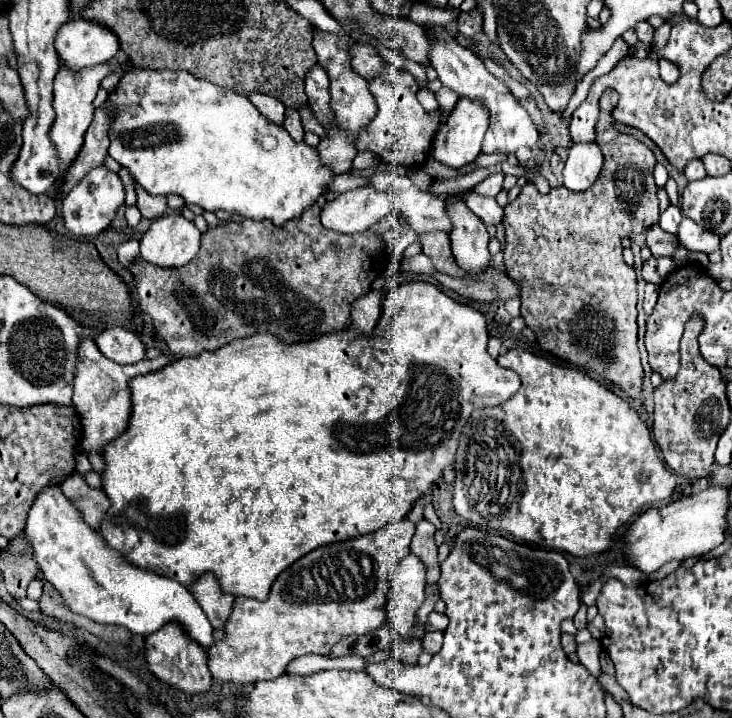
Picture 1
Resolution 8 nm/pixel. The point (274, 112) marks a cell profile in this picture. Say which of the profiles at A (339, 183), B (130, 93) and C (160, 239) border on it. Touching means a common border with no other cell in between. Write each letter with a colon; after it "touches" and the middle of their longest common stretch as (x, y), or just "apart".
A: apart
B: touches (261, 112)
C: apart

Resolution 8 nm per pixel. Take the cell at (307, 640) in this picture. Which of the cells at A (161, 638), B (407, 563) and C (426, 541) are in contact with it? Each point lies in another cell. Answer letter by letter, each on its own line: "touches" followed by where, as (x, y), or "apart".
A: touches (208, 666)
B: touches (388, 583)
C: touches (412, 537)

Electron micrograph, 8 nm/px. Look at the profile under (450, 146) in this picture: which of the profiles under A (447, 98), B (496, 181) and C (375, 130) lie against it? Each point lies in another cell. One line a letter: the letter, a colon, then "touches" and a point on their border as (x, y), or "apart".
A: touches (453, 108)
B: apart
C: touches (432, 139)

